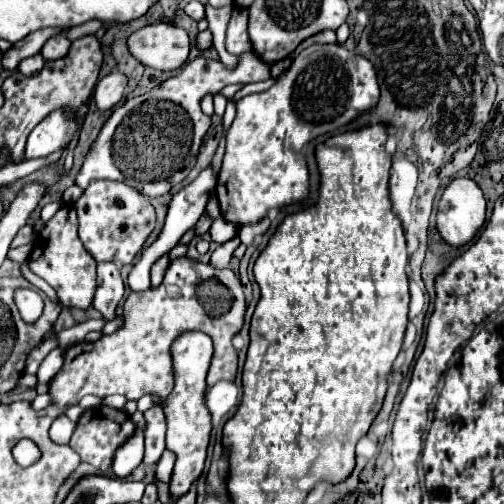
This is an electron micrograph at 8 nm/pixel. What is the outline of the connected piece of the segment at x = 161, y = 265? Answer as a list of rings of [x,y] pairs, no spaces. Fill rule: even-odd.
[[[165,254],[159,258],[150,270],[151,274],[151,288],[159,286],[164,278],[165,270],[169,266],[169,254]]]

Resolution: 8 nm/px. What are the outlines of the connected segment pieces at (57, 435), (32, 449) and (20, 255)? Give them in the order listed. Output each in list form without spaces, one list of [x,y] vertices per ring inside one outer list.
[[[58,416],[52,422],[52,440],[58,444],[68,444],[74,428],[76,428],[76,422],[72,422],[68,416]]]
[[[28,438],[20,440],[20,442],[14,446],[14,460],[16,460],[20,466],[32,466],[38,456],[40,456],[38,446],[36,446],[32,440],[28,440]]]
[[[26,244],[19,246],[15,249],[10,249],[8,252],[7,257],[12,259],[13,261],[24,263],[28,260],[32,250],[33,250],[32,244]]]

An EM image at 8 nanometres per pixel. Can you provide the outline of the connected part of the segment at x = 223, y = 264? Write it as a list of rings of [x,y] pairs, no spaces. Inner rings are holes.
[[[236,234],[232,240],[220,244],[214,252],[212,252],[212,258],[209,263],[216,269],[221,270],[229,267],[230,258],[234,254],[234,250],[240,246],[240,236]]]

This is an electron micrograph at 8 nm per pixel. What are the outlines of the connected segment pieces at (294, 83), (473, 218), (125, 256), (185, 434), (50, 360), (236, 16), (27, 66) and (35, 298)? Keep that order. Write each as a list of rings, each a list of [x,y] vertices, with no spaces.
[[[320,44],[306,48],[292,60],[290,70],[270,90],[240,98],[236,104],[236,118],[226,130],[226,154],[216,186],[216,196],[220,200],[224,220],[240,230],[246,224],[256,224],[266,218],[270,208],[280,210],[282,206],[308,200],[310,172],[302,148],[314,138],[330,134],[350,124],[358,116],[374,110],[378,100],[380,88],[372,64],[366,58],[342,48],[340,44]]]
[[[454,178],[438,204],[438,232],[452,246],[462,246],[474,238],[486,218],[486,200],[478,184],[470,178]]]
[[[90,182],[90,186],[84,190],[82,198],[74,204],[74,208],[80,220],[80,240],[96,262],[112,260],[118,266],[134,262],[156,224],[154,206],[140,192],[136,192],[136,188],[124,182]]]
[[[184,332],[172,346],[174,360],[174,390],[168,400],[162,402],[166,414],[166,448],[176,452],[176,464],[172,472],[170,492],[172,498],[180,498],[188,492],[190,484],[202,474],[210,430],[212,430],[212,414],[206,406],[206,374],[212,362],[212,340],[204,332]]]
[[[54,348],[42,362],[40,362],[40,368],[36,372],[36,378],[38,378],[38,384],[48,384],[56,372],[62,368],[62,360],[64,360],[64,350],[62,348]]]
[[[232,8],[232,18],[226,32],[226,50],[230,54],[244,54],[252,52],[252,42],[248,40],[248,10]]]
[[[36,54],[36,56],[32,56],[32,58],[22,60],[22,62],[20,62],[20,66],[18,66],[18,70],[20,70],[24,76],[32,76],[32,74],[40,72],[40,68],[44,68],[44,58],[42,58],[40,54]]]
[[[20,288],[20,290],[16,290],[14,300],[16,300],[16,306],[26,322],[36,322],[40,318],[40,304],[44,304],[44,302],[34,290]]]

